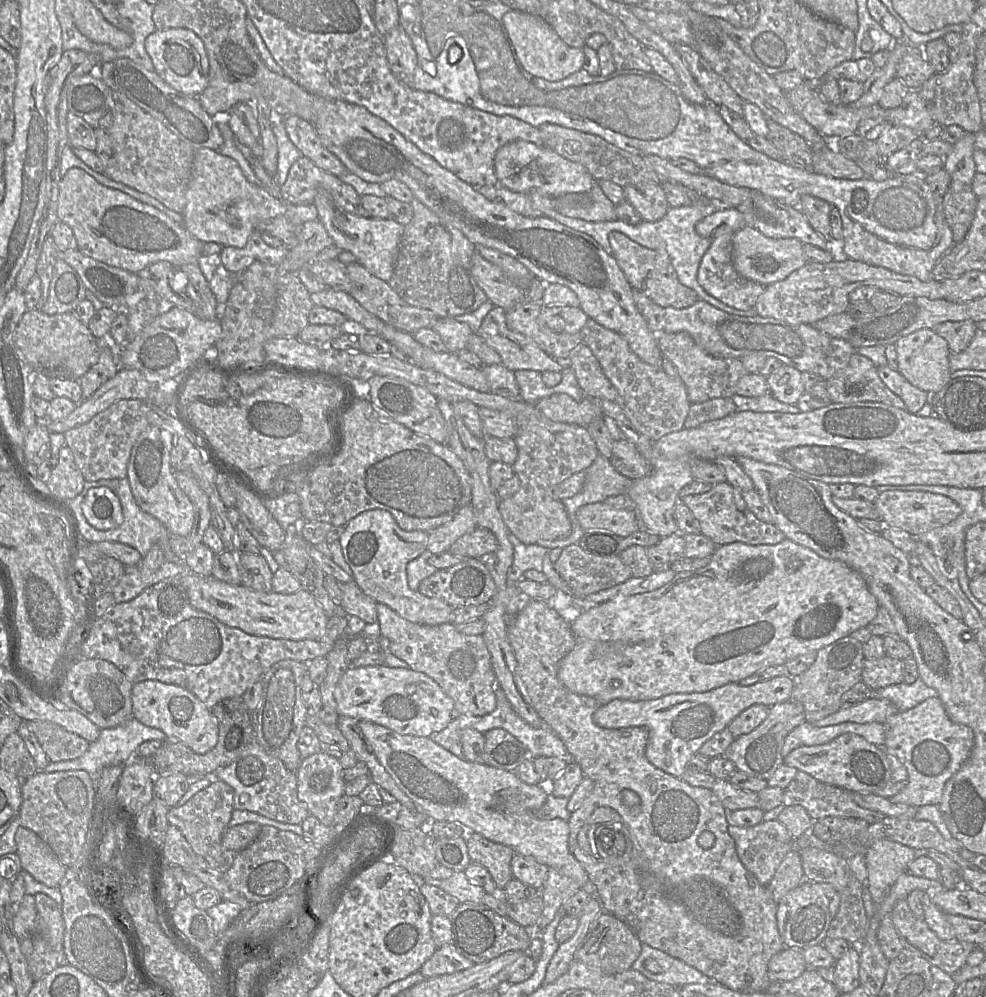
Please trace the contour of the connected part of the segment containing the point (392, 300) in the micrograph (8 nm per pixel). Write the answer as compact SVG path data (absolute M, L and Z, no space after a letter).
M358 262L348 264L346 270L351 281L349 294L368 312L392 327L413 334L422 328L432 328L434 322L439 318L430 310L407 304L387 282L371 274Z

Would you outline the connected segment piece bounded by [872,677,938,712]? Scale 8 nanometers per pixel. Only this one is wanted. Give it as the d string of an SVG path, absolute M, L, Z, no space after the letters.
M919 677L912 684L902 682L872 690L872 697L889 700L899 712L904 712L928 698L938 697L938 693Z

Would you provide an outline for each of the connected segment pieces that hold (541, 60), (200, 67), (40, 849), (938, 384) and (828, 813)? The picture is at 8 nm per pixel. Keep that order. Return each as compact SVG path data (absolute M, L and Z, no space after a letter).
M511 10L503 16L502 23L519 62L529 74L550 82L557 82L583 69L585 55L582 48L565 44L542 18Z
M186 28L156 30L149 35L145 48L150 56L154 71L175 90L184 95L199 96L207 86L209 61L202 40Z
M21 826L15 842L22 869L46 886L58 887L67 866L60 863L52 849L33 831Z
M932 329L917 330L900 338L894 345L898 372L913 386L932 394L939 392L951 380L948 344Z
M798 770L795 777L792 779L792 781L784 790L784 797L781 805L783 805L784 808L793 805L802 806L814 821L826 817L838 816L838 817L847 817L847 818L859 818L865 820L869 824L874 824L881 821L885 817L885 815L880 812L860 807L852 799L852 794L854 793L859 793L859 792L852 792L844 788L839 788L833 785L825 784L823 782L816 780L809 774Z

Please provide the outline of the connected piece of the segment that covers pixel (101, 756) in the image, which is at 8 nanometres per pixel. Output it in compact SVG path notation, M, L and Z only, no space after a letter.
M131 718L113 728L101 729L96 741L90 742L87 751L79 758L60 762L49 762L38 772L53 773L57 771L84 770L93 777L98 777L104 768L112 765L124 765L137 753L140 744L149 740L163 742L166 735L163 731L146 726L135 718Z

